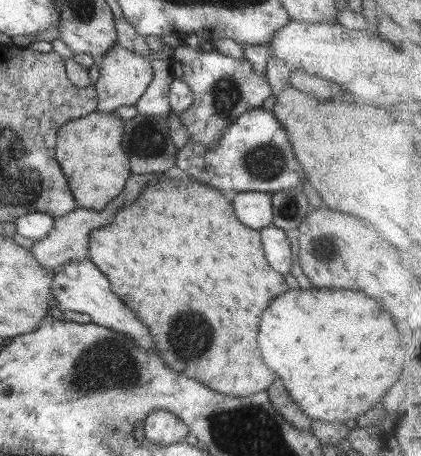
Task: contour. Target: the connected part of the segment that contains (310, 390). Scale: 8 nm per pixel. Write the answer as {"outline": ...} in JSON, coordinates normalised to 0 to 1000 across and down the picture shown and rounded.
{"outline":[[[686,634],[646,658],[618,702],[613,763],[622,789],[675,838],[698,882],[741,921],[812,925],[879,899],[950,829],[950,737],[931,693],[884,654],[841,636]]]}

